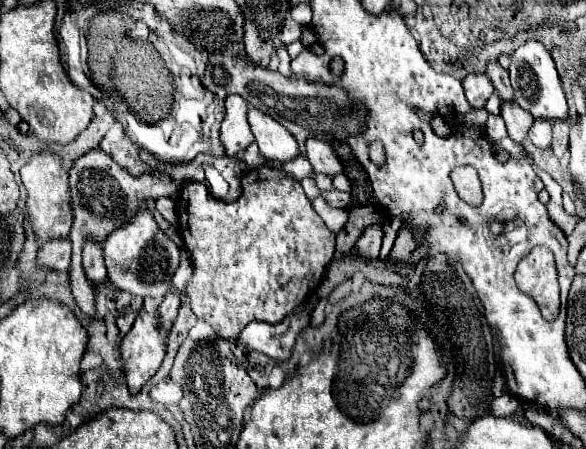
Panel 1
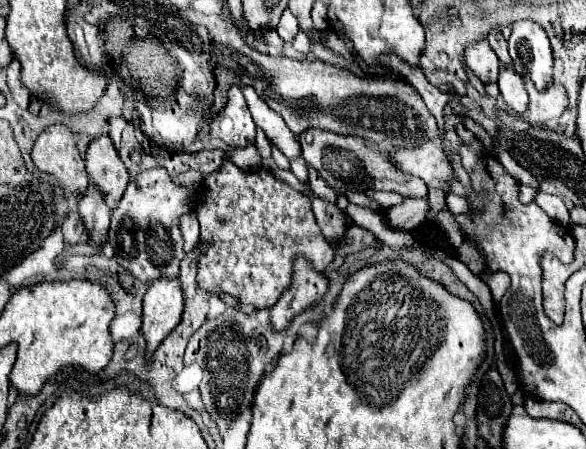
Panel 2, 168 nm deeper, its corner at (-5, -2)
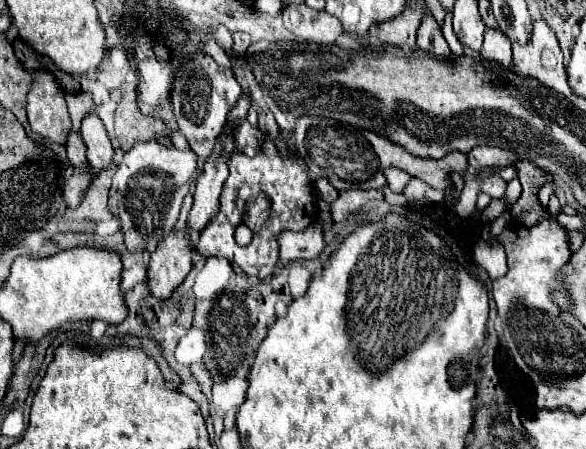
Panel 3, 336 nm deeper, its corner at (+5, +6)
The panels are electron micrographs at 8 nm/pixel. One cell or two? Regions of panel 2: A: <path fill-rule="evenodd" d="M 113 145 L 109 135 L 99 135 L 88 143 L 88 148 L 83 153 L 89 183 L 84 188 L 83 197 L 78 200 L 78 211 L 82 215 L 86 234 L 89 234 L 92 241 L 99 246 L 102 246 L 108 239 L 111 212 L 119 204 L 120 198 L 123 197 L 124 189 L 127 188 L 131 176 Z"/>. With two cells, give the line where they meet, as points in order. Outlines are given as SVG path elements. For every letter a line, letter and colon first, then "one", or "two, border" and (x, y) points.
A: two, border (89, 183), (94, 184), (101, 191), (106, 204), (112, 209)

